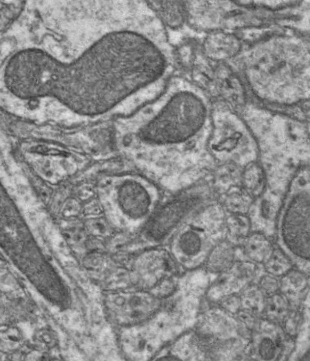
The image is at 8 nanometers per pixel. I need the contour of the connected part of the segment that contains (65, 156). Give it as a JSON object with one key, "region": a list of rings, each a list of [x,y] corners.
{"region":[[[42,140],[16,142],[18,157],[25,160],[34,173],[52,187],[65,183],[92,163],[83,152],[58,143]]]}

